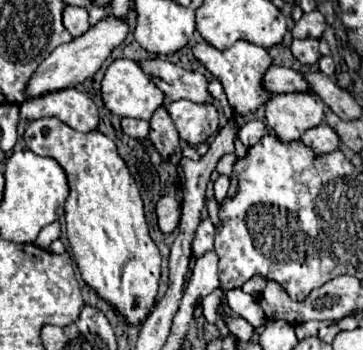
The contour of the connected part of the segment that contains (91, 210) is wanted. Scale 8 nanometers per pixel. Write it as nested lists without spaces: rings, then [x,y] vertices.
[[[56,117],[28,123],[24,141],[30,151],[56,159],[66,171],[70,185],[70,195],[64,205],[66,231],[82,279],[128,325],[142,325],[156,305],[160,251],[148,233],[140,191],[116,143],[100,131],[78,133]]]

